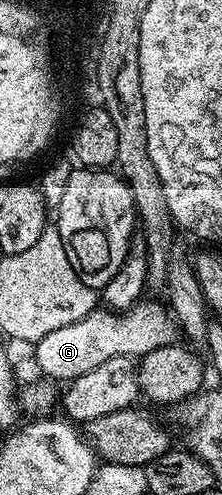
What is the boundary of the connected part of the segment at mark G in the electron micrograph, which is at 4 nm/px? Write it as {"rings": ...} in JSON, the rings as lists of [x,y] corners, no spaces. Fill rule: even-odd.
{"rings":[[[141,301],[133,304],[128,311],[119,313],[111,309],[97,309],[85,319],[74,321],[74,325],[62,325],[62,329],[54,329],[54,333],[46,333],[46,337],[34,343],[37,369],[49,380],[71,381],[123,355],[141,357],[160,346],[175,344],[178,324],[169,308],[161,303]]]}

